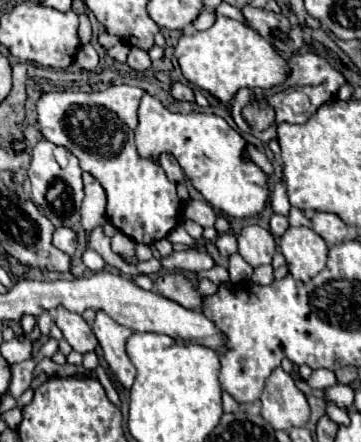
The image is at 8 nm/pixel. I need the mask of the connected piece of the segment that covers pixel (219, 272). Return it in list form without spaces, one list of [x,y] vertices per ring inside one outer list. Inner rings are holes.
[[[215,266],[215,268],[207,270],[207,272],[199,272],[199,276],[201,278],[209,278],[217,285],[230,280],[228,270],[222,266]]]

